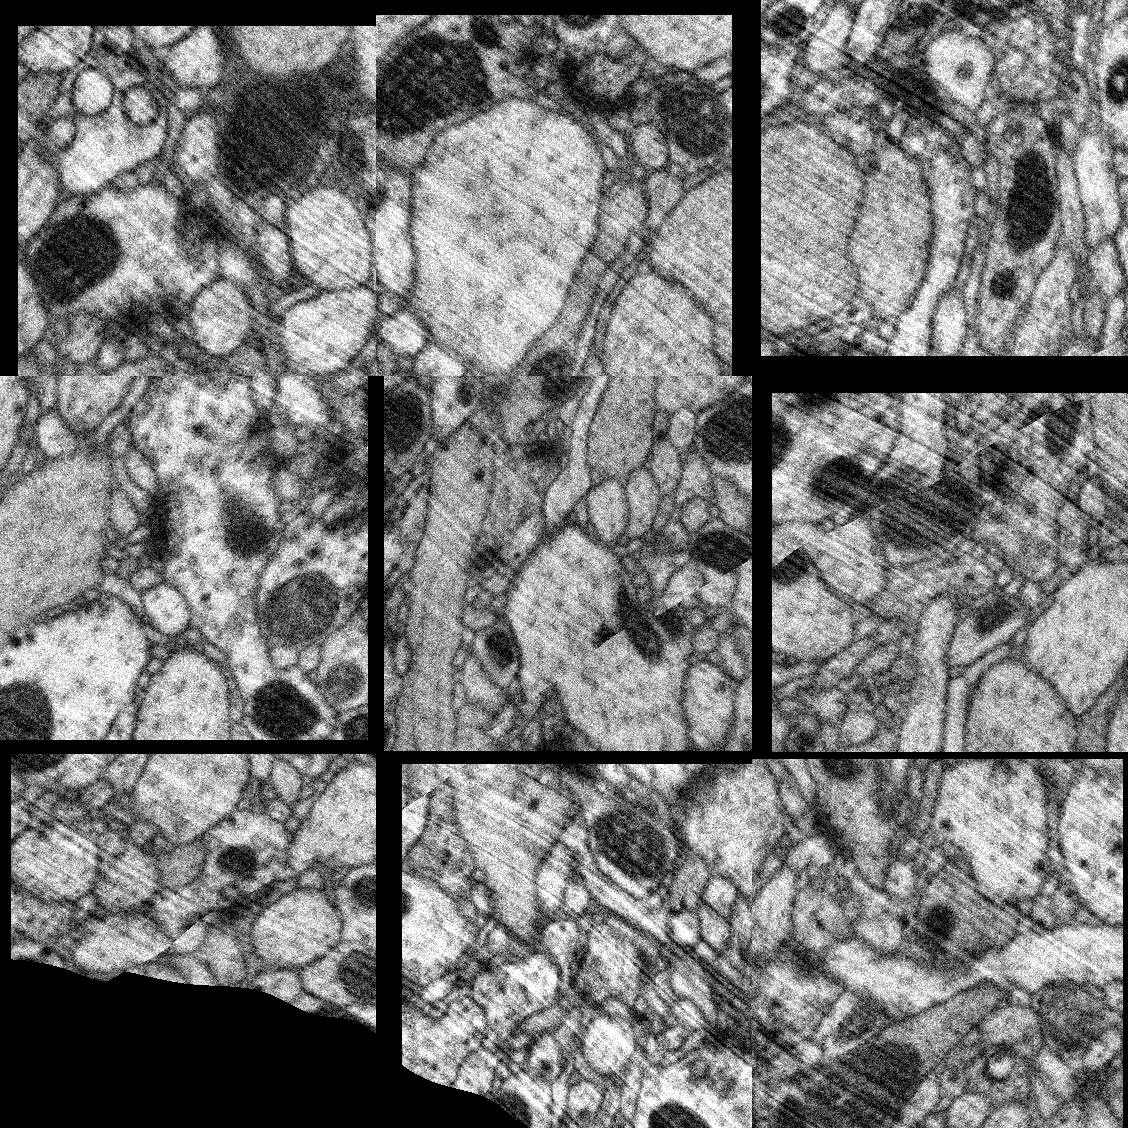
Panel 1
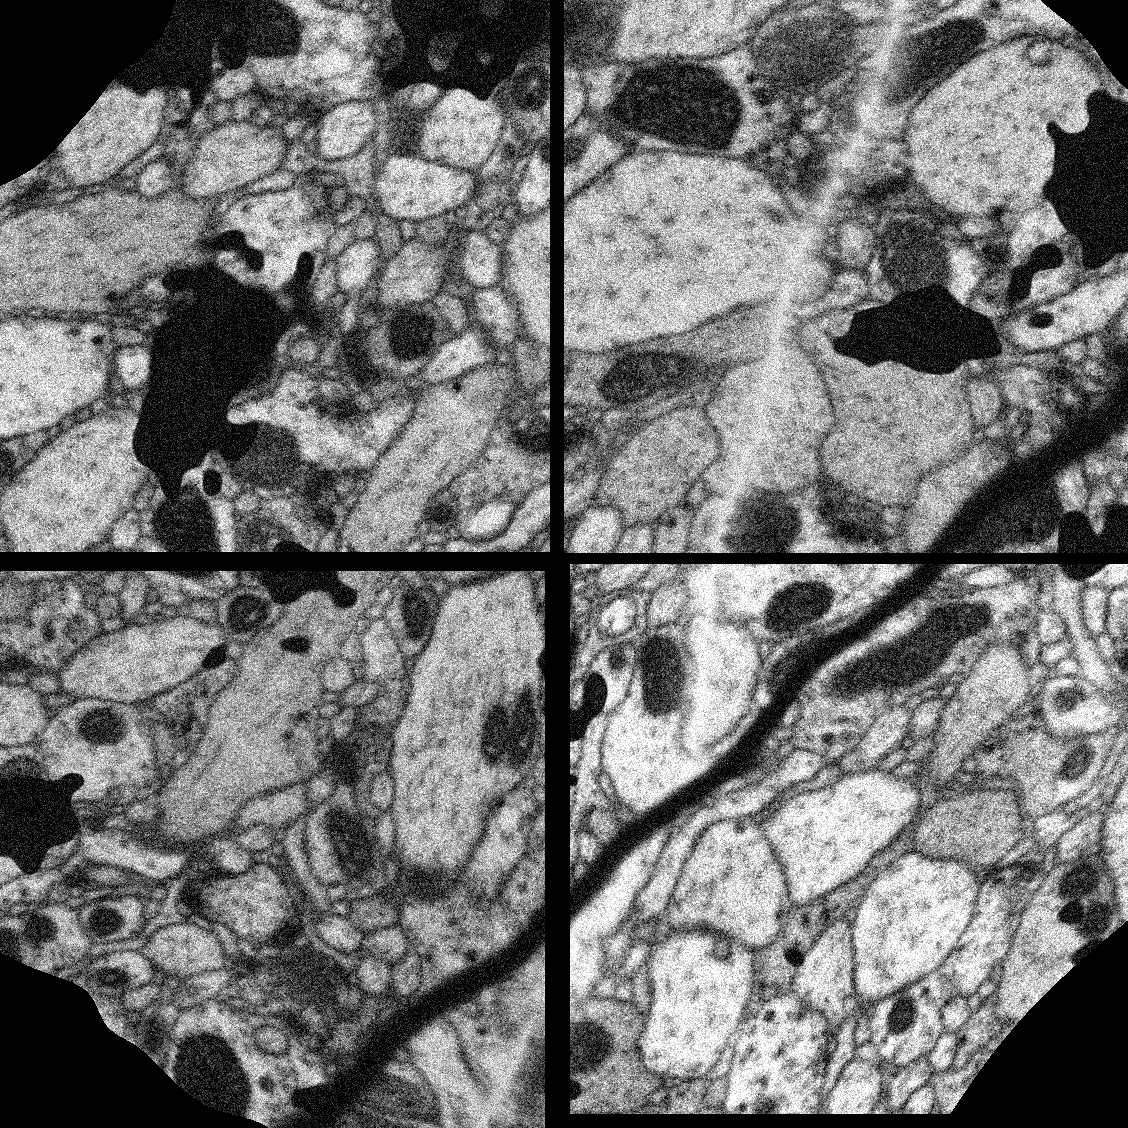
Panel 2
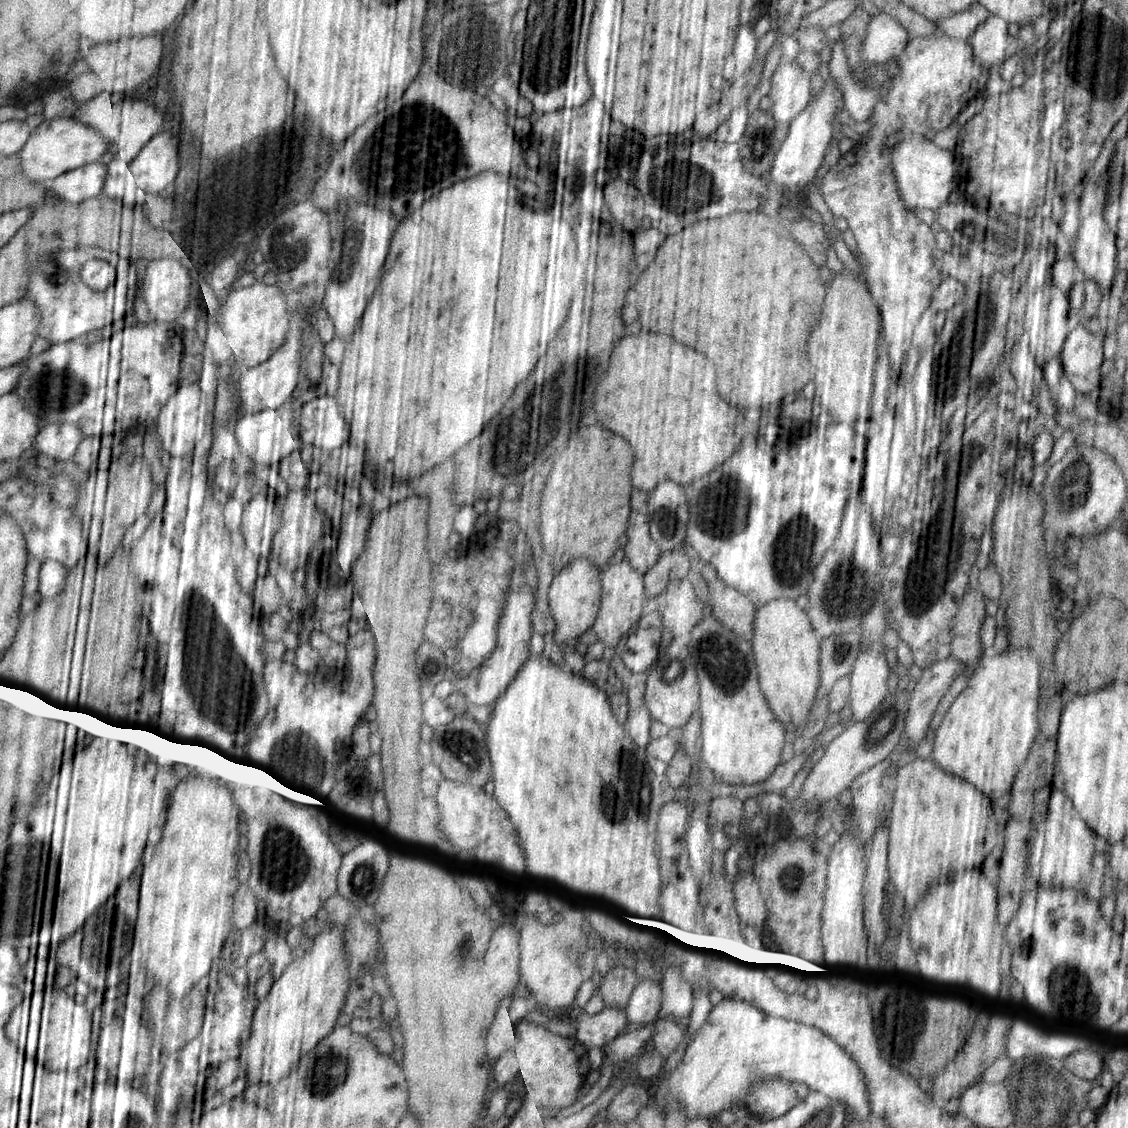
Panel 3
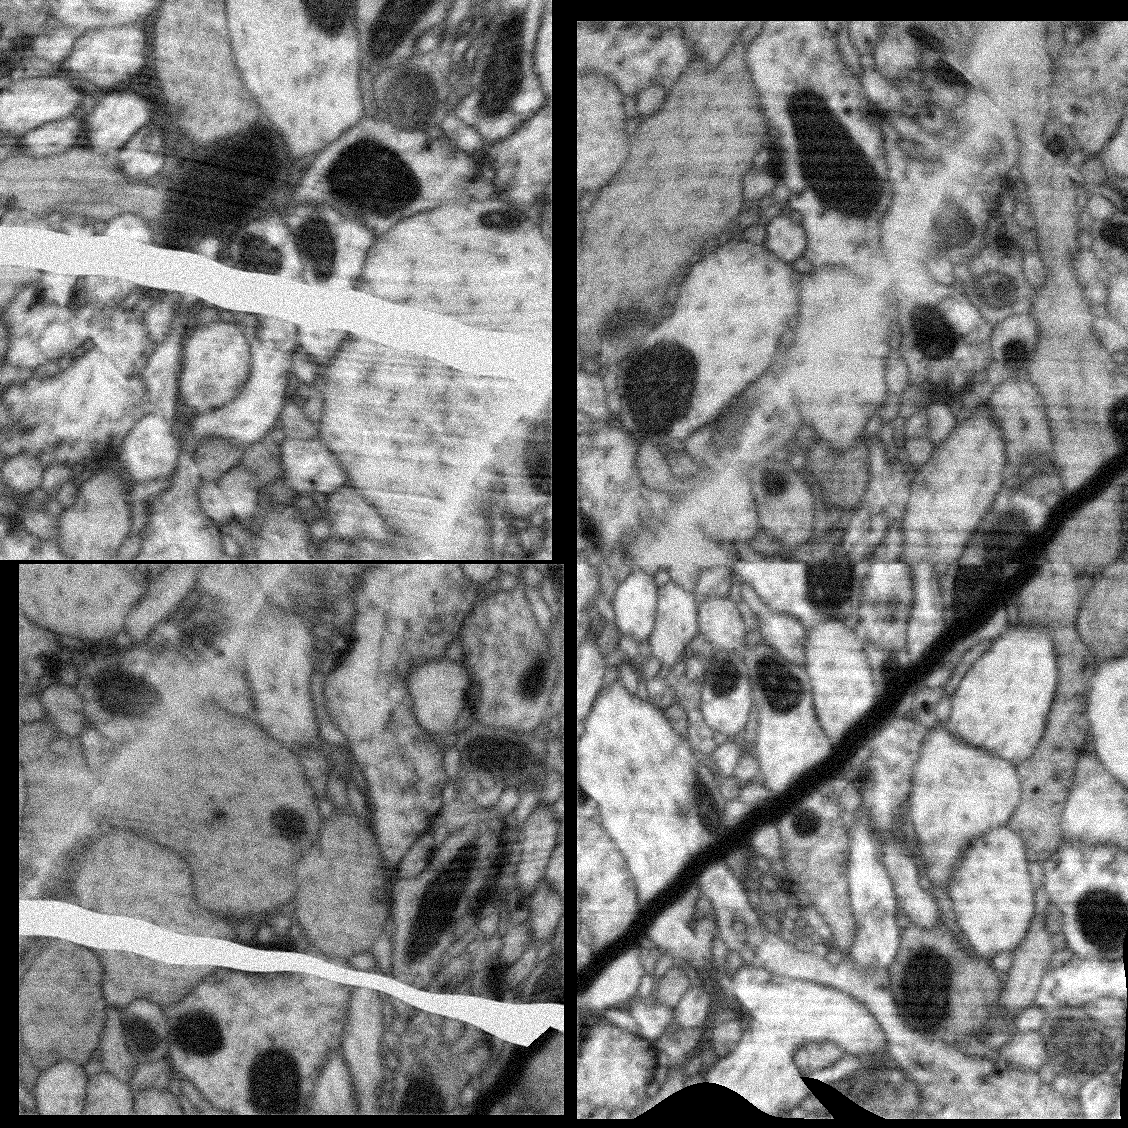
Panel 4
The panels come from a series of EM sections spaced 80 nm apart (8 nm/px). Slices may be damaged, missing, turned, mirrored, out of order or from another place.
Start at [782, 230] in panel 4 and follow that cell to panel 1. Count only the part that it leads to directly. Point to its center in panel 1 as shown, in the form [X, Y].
[169, 616]

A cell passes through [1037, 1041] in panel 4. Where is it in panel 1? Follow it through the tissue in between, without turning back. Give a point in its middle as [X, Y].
[1016, 1028]

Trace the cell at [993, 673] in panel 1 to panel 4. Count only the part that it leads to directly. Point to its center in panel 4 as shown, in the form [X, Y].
[961, 792]

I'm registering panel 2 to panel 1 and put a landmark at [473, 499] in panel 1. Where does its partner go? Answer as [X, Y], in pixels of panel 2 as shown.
[451, 449]

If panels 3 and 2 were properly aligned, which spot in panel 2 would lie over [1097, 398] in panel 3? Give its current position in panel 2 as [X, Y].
[1120, 655]

